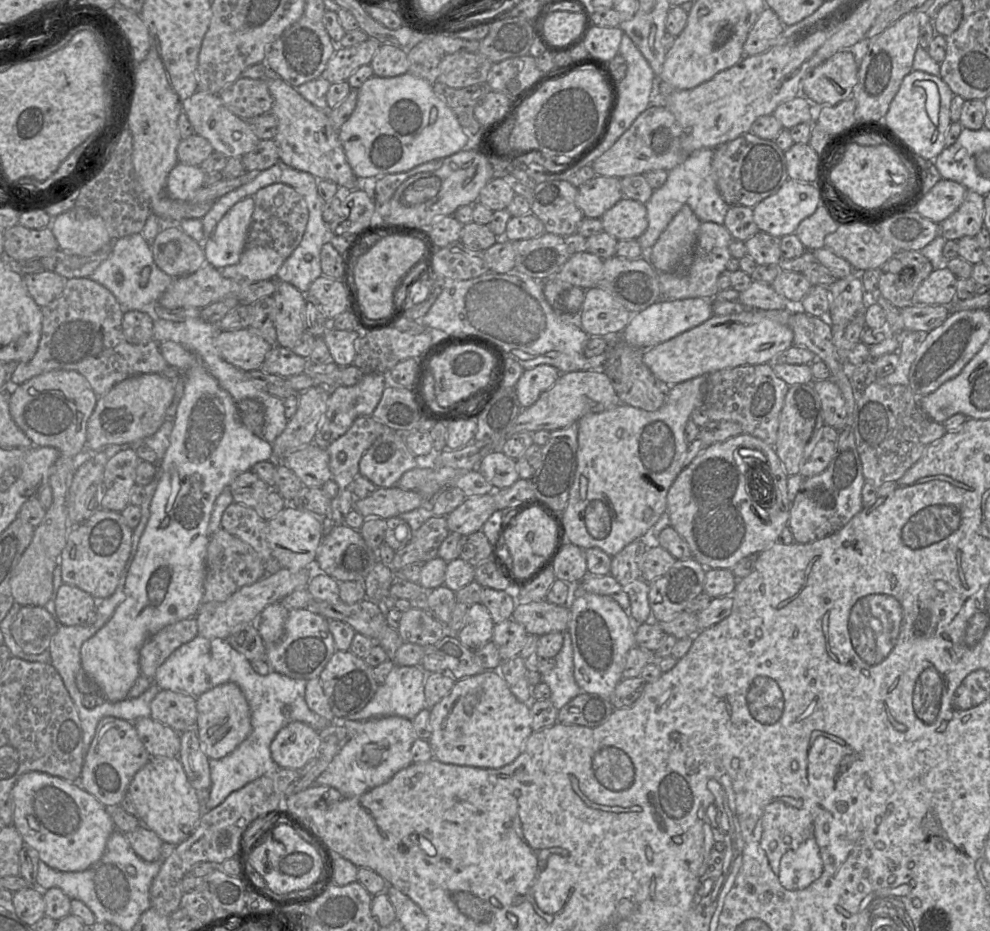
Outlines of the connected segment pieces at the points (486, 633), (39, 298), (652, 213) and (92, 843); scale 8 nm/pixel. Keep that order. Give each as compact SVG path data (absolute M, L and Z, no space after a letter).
M482 603L469 606L466 623L457 637L466 647L476 650L492 641L494 622Z
M46 270L24 275L23 279L30 296L40 307L60 296L68 281L65 277Z
M703 148L689 155L682 163L668 171L664 185L654 190L650 199L645 203L648 227L637 239L644 256L649 254L661 233L683 205L688 205L701 222L724 224L730 206L724 201L718 190L712 168L713 155L714 149L711 148Z
M30 771L20 776L14 784L12 799L13 825L22 836L24 843L34 848L40 860L54 870L84 871L101 858L109 836L116 829L110 810L82 788L79 782L68 782L44 772Z

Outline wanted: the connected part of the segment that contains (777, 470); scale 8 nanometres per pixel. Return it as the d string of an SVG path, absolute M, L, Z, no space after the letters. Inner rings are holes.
M742 433L740 435L731 437L725 441L713 443L712 445L708 446L702 453L697 455L691 461L691 463L680 472L679 475L674 480L674 482L672 483L672 485L670 486L667 493L667 508L666 508L666 512L670 519L670 526L672 526L677 531L677 533L686 541L691 550L692 557L706 569L713 569L713 568L730 569L743 557L746 557L754 553L759 554L760 552L768 549L775 542L777 542L782 530L786 526L788 526L792 502L788 498L787 479L788 475L786 474L782 466L782 462L779 459L775 451L775 448L773 446L766 444L759 438L756 438L746 433ZM746 458L758 459L760 461L759 463L763 465L765 473L760 474L757 472L755 467L751 468L750 465L747 465ZM758 482L761 482L761 484L763 485L771 483L772 489L774 488L775 492L773 490L773 492L769 494L771 497L770 500L769 497L767 498L766 489L760 486Z

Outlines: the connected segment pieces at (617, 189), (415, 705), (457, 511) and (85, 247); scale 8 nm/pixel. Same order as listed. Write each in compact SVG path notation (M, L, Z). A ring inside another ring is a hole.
M596 175L578 187L575 203L586 218L601 218L623 197L621 179Z
M395 666L364 709L347 716L351 721L400 716L413 720L425 706L427 673L420 666Z
M493 493L467 497L446 516L449 531L468 535L482 530L482 526L494 511Z
M76 206L52 218L50 228L59 249L72 255L89 256L114 241L99 215Z

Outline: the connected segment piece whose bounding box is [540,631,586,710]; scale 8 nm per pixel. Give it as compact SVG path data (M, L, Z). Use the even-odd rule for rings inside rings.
M569 631L563 634L563 645L555 656L555 666L540 673L542 681L551 691L550 700L556 709L561 709L566 703L584 692L577 684L574 677L573 647Z

